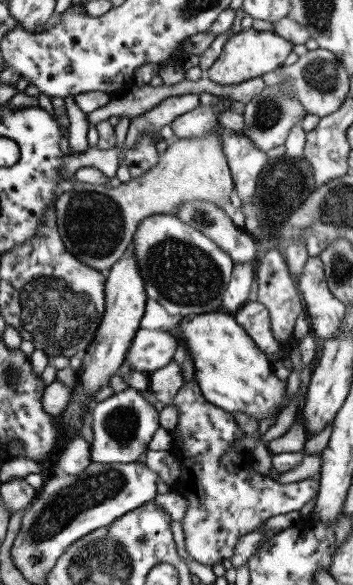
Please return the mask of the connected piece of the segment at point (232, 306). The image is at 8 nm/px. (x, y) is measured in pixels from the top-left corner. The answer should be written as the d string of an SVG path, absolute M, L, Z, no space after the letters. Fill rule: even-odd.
M235 262L232 265L229 281L221 296L220 310L235 313L249 297L249 287L253 283L251 262Z

